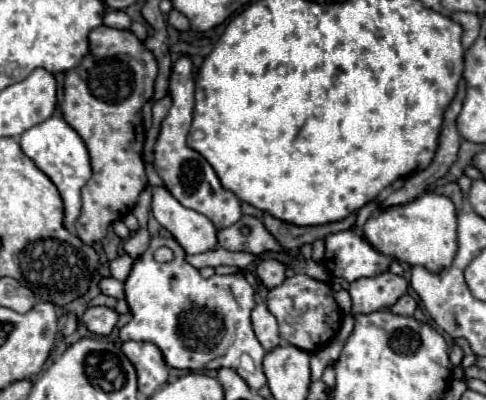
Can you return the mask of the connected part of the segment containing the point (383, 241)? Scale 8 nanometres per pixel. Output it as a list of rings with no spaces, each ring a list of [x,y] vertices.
[[[423,194],[411,204],[401,204],[399,208],[383,208],[375,212],[365,224],[367,242],[399,262],[411,266],[423,266],[429,272],[443,272],[453,264],[457,254],[457,210],[451,198],[441,194]]]

